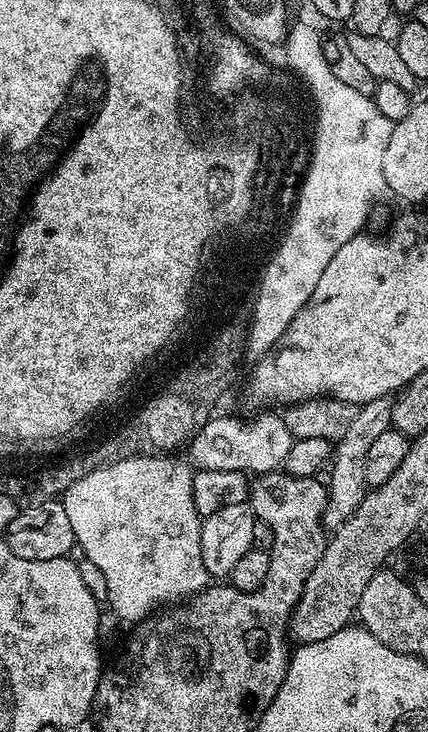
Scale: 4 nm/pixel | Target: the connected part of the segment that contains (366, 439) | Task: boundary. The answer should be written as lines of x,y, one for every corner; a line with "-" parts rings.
386,396
359,405
346,434
342,434
342,438
335,441
330,471
327,473
329,476
326,476
328,505
323,517
325,529
335,530
342,526
358,510
366,493
366,454
371,444
392,427
392,405
393,401

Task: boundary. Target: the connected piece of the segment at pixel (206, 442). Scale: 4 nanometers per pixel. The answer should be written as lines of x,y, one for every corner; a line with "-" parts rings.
277,413
260,414
248,422
216,414
196,432
186,451
197,469
234,470
259,476
281,469
295,441
283,417

